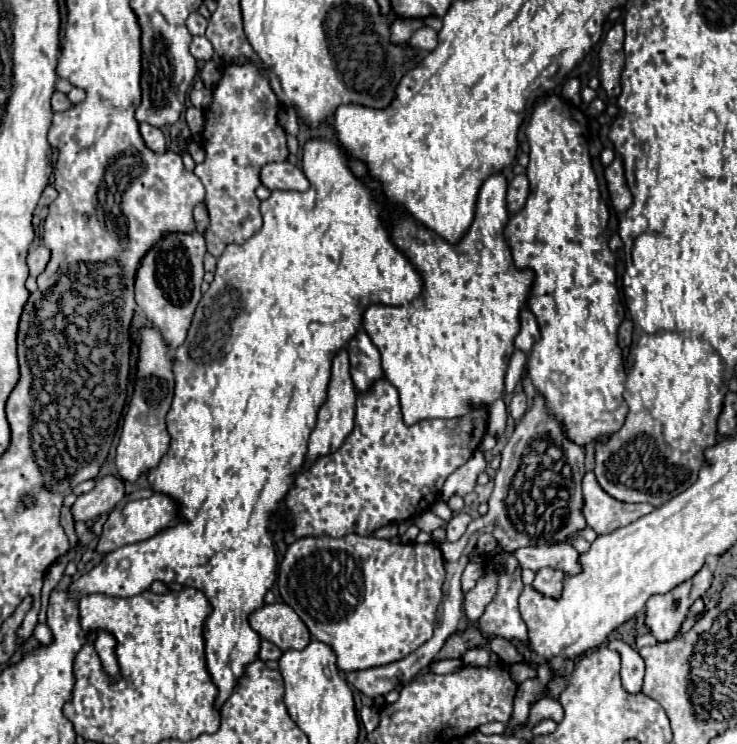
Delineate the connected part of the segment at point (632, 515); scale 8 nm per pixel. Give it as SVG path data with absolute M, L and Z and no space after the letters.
M593 471L585 473L581 485L583 485L583 499L585 499L583 515L587 525L597 535L605 535L619 527L625 527L657 509L651 503L623 503L613 499L597 485Z

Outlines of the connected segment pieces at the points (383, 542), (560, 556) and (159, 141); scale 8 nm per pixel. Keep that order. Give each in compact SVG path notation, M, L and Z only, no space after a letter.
M345 535L339 539L303 537L289 545L277 571L277 587L283 601L301 617L313 639L331 645L337 655L337 667L343 673L399 661L427 643L433 637L443 579L445 567L439 547L431 543L397 545L389 539L359 535Z
M547 543L541 547L521 547L521 551L513 551L513 557L521 567L529 567L537 571L541 567L557 567L565 573L579 573L581 565L577 561L579 553L565 543Z
M141 123L139 125L139 131L141 131L141 137L145 141L145 145L153 151L153 153L165 153L165 135L161 129L149 125L149 123Z

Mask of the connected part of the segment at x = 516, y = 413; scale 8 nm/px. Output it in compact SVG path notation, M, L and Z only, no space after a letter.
M517 391L513 395L513 399L509 403L509 411L511 411L511 415L513 415L515 421L519 421L523 417L523 413L527 411L527 397L525 397L523 391Z

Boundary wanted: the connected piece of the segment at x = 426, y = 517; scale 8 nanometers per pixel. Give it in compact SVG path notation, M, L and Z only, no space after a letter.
M425 511L425 513L421 513L419 517L415 517L415 525L417 525L421 531L433 531L433 529L437 529L437 527L447 527L447 521L441 519L441 517L437 517L437 515L433 515L431 511Z

